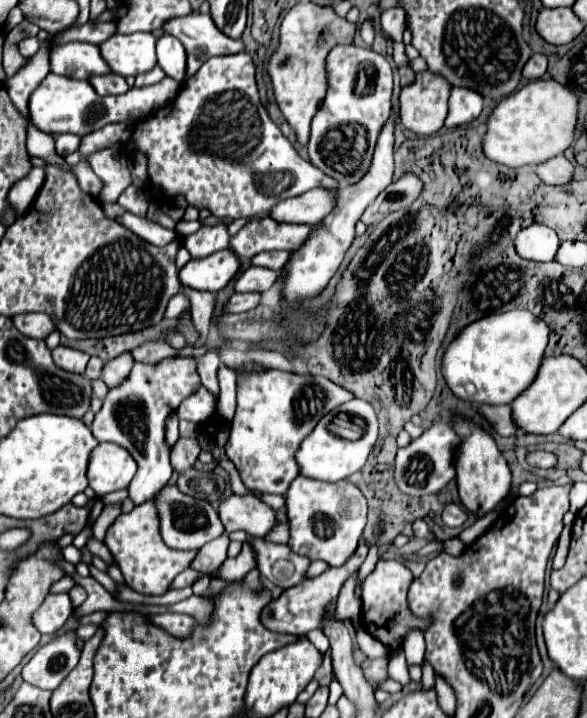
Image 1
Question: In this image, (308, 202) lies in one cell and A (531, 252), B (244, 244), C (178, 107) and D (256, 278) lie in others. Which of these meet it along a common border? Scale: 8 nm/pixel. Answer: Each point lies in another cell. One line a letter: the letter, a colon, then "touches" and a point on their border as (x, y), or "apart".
A: apart
B: touches (288, 223)
C: touches (302, 194)
D: apart

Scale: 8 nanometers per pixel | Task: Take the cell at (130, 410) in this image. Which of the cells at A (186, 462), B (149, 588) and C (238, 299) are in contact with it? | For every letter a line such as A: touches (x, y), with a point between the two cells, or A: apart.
A: touches (170, 461)
B: touches (146, 500)
C: apart

